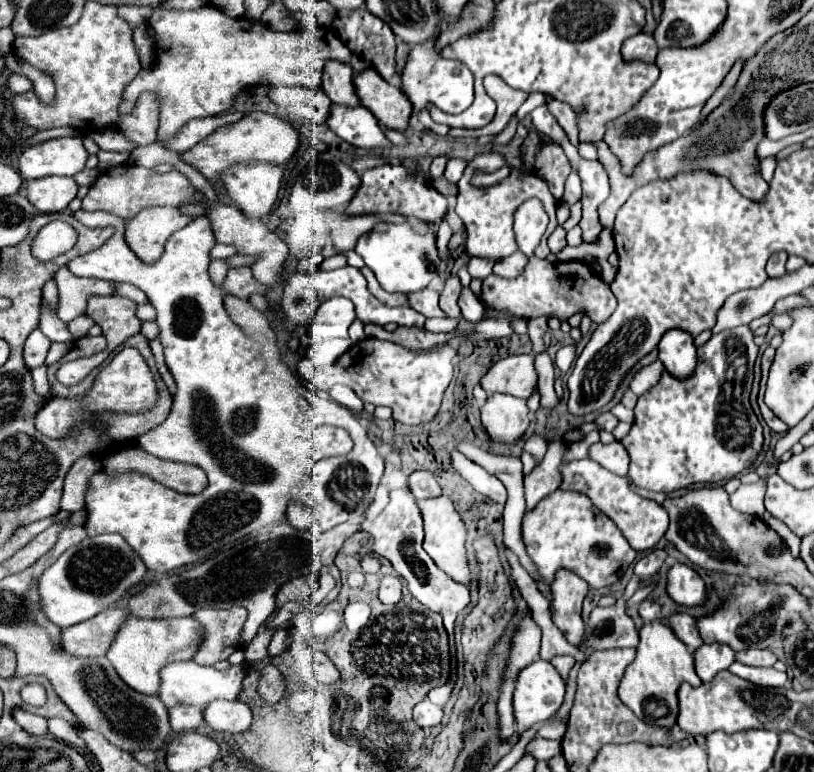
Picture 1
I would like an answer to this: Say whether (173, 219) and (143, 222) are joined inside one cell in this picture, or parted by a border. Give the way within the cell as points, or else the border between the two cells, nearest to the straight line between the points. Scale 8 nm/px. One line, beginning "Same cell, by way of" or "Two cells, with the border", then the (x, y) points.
Same cell, by way of (159, 224)

